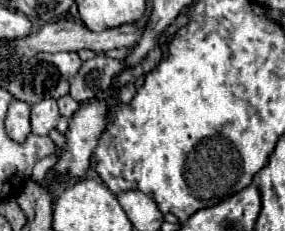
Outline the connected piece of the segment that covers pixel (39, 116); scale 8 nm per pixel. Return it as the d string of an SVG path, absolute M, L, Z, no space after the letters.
M53 98L41 100L39 104L31 106L31 130L33 134L49 134L59 120L57 102Z

